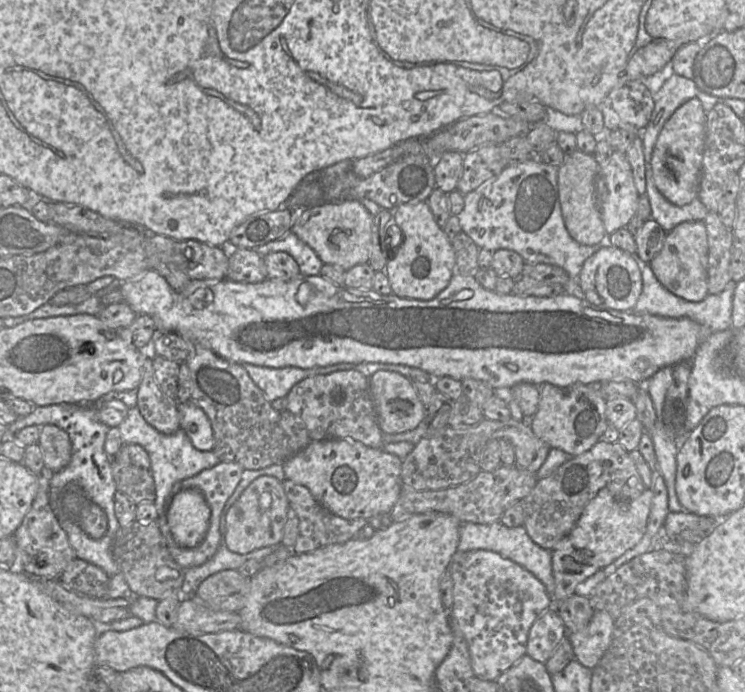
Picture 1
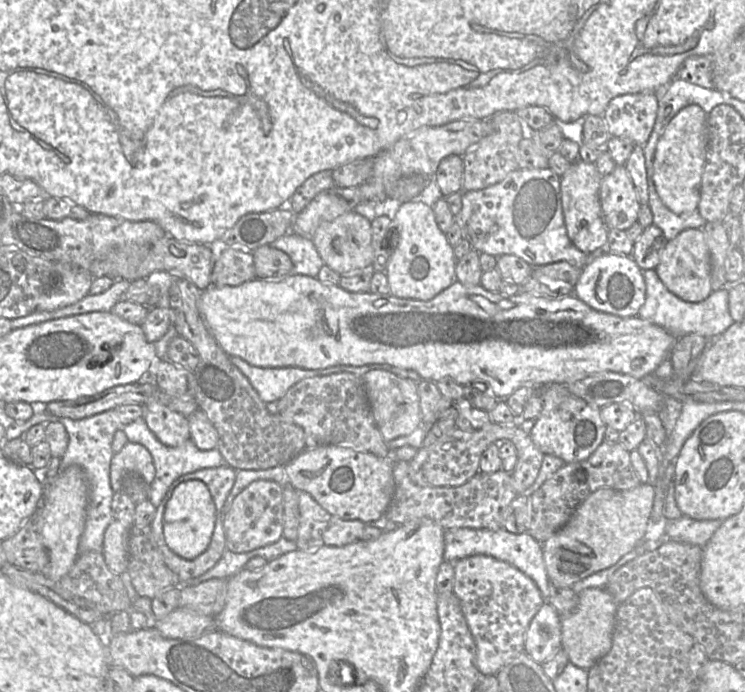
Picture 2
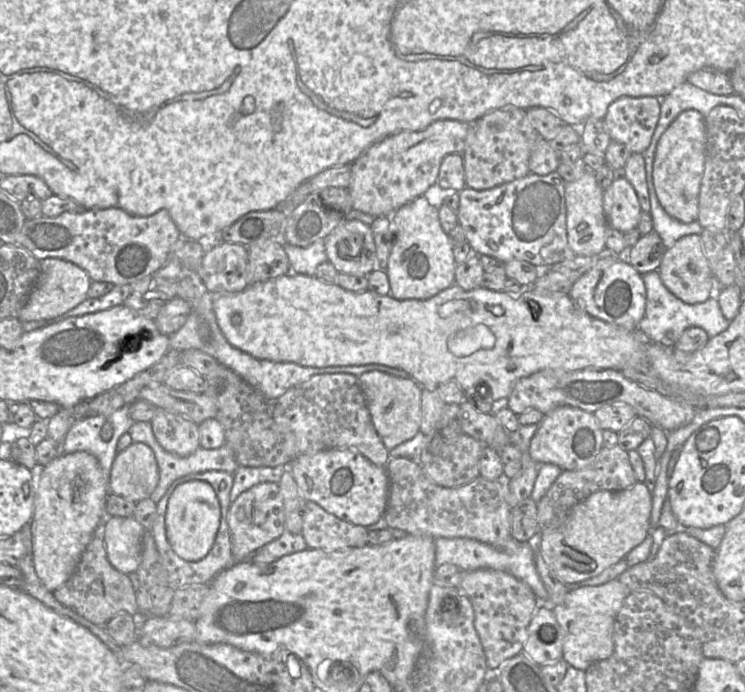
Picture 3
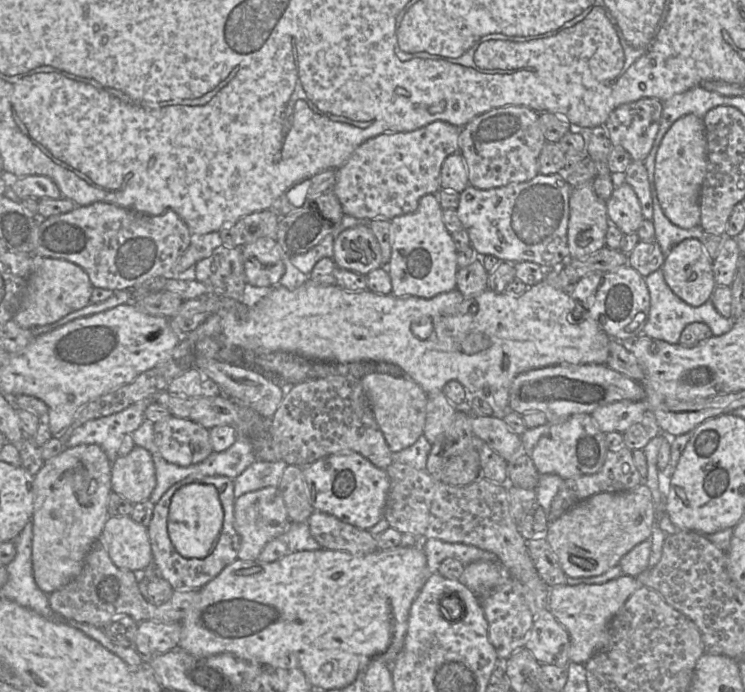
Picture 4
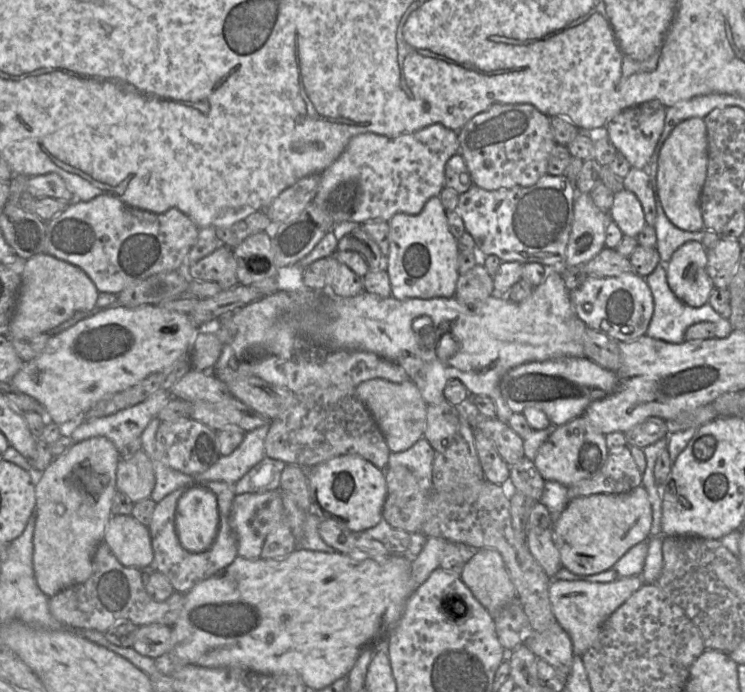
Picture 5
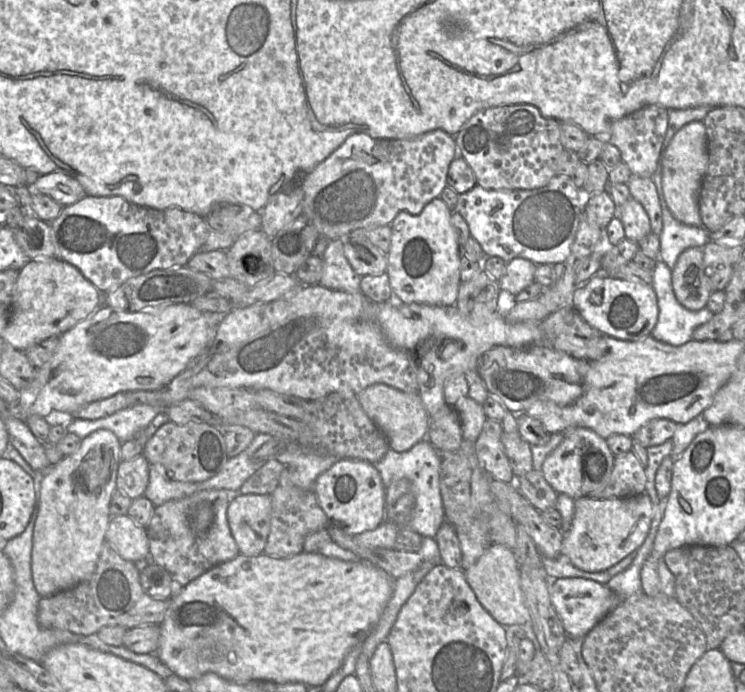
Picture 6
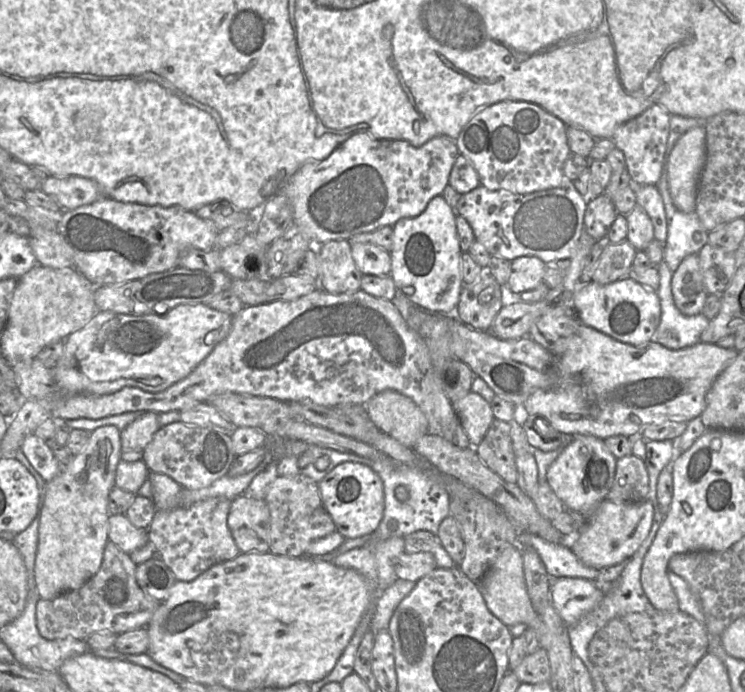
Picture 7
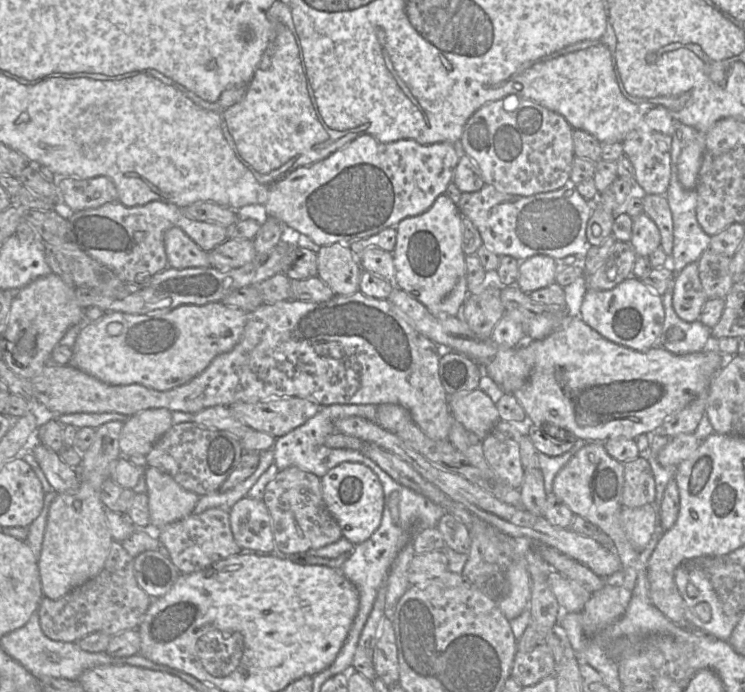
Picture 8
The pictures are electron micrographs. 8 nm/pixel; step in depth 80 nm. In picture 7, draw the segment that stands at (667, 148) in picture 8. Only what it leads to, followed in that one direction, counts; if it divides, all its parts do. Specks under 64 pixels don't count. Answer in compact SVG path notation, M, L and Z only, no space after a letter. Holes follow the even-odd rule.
M653 105L638 116L620 125L613 133L611 139L614 141L615 147L619 148L625 156L626 168L632 184L656 185L658 183L666 161L665 153L670 132L670 117L671 114L661 105Z

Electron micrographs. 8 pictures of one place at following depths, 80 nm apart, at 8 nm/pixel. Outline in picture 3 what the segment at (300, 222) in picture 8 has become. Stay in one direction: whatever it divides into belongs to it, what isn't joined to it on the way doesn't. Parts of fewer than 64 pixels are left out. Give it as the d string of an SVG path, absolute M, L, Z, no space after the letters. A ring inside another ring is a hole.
M437 120L423 129L400 131L371 145L352 164L348 191L353 209L373 217L391 216L400 207L422 196L436 183L444 157L452 153L463 153L471 125L471 123L458 120Z

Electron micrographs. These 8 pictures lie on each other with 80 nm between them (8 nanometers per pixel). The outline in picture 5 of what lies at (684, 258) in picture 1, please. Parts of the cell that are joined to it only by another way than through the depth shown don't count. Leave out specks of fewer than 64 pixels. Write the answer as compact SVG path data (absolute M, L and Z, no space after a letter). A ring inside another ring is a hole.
M699 241L685 242L666 263L671 291L685 304L700 307L708 302L713 283L707 273L707 250Z

